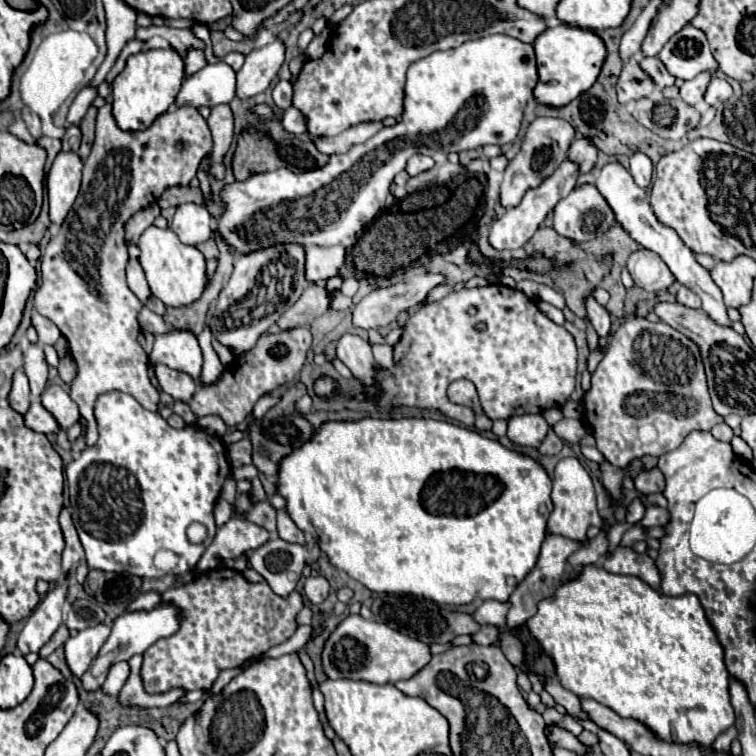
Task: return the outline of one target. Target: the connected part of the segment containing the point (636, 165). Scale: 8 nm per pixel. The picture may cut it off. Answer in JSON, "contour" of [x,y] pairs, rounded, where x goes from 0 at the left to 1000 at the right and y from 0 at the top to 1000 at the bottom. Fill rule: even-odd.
{"contour":[[[839,202],[833,208],[833,229],[836,229],[841,245],[854,250],[860,245],[860,237],[862,237],[862,213],[857,210],[857,205]]]}

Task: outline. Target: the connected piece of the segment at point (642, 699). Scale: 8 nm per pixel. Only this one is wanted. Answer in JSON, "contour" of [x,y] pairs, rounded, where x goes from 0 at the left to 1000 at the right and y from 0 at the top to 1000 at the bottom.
{"contour":[[[775,747],[765,763],[754,766],[754,769],[743,769],[733,787],[725,792],[717,792],[712,798],[712,808],[706,816],[701,816],[696,824],[696,832],[701,837],[701,843],[717,856],[717,861],[733,874],[733,885],[735,885],[735,896],[741,901],[741,906],[757,917],[762,917],[770,925],[788,925],[791,930],[812,938],[820,948],[836,948],[852,959],[857,959],[868,975],[878,978],[878,980],[894,980],[894,983],[913,983],[921,980],[926,985],[942,985],[944,978],[960,967],[966,959],[971,959],[971,938],[966,933],[966,917],[963,917],[963,903],[966,903],[966,893],[960,888],[958,880],[958,858],[944,837],[944,832],[939,829],[931,806],[923,795],[921,787],[899,787],[899,790],[884,790],[876,787],[873,782],[862,779],[857,771],[847,769],[844,763],[825,763],[825,761],[812,761],[804,758],[802,753],[791,750],[791,747]]]}

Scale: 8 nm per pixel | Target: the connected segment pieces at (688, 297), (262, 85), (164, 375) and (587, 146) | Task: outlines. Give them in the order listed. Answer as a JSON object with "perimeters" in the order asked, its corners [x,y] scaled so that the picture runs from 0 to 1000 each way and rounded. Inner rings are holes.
{"perimeters":[[[[899,380],[897,388],[894,388],[894,398],[907,403],[907,406],[915,406],[915,409],[923,409],[926,406],[926,396],[910,382],[910,380]]],[[[365,52],[357,60],[336,65],[317,94],[312,94],[312,128],[328,131],[354,118],[376,83],[376,57]]],[[[206,483],[206,499],[212,512],[233,530],[249,533],[259,520],[259,504],[249,493],[238,493],[233,488],[225,488],[222,483]]],[[[765,181],[757,187],[751,208],[757,208],[757,213],[762,213],[767,218],[767,226],[775,229],[786,221],[788,208],[791,208],[791,197],[780,181]]]]}

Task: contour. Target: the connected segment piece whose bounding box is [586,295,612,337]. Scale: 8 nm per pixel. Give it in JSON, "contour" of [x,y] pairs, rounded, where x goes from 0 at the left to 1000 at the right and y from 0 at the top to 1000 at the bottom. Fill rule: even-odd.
{"contour":[[[780,390],[778,398],[775,398],[775,411],[778,411],[778,422],[780,427],[786,430],[788,440],[794,446],[802,446],[807,440],[807,430],[810,430],[810,422],[807,422],[807,414],[788,401],[788,396]]]}

